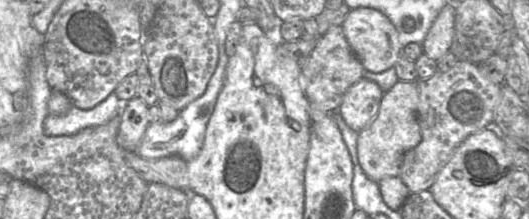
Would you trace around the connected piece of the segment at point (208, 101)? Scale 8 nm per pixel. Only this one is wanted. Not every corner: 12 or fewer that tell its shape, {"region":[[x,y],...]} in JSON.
{"region":[[213,19],[219,60],[204,94],[171,122],[149,125],[136,150],[154,160],[199,154],[224,85],[225,29]]}

